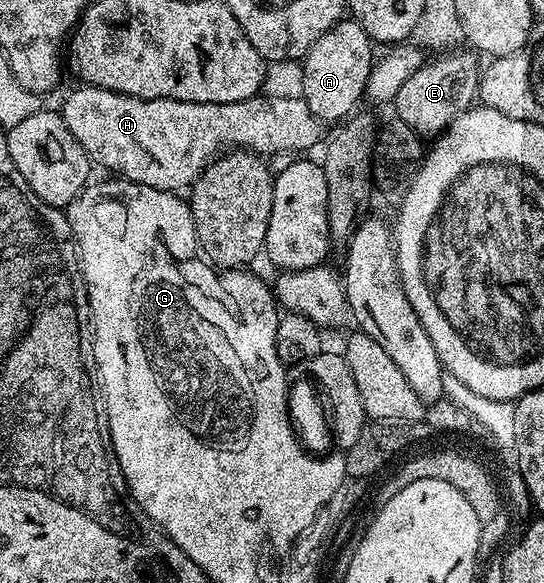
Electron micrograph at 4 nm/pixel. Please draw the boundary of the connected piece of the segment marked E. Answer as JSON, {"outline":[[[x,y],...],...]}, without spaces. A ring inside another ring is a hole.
{"outline":[[[465,50],[460,52],[455,59],[442,59],[439,63],[423,62],[422,67],[416,69],[416,73],[412,73],[412,77],[408,77],[408,81],[404,81],[404,85],[400,85],[400,93],[396,93],[392,110],[398,114],[395,115],[397,122],[408,125],[408,129],[415,131],[423,140],[430,141],[441,135],[446,128],[452,125],[452,121],[456,121],[458,115],[463,115],[469,107],[475,106],[480,78],[479,56],[473,50]]]}

